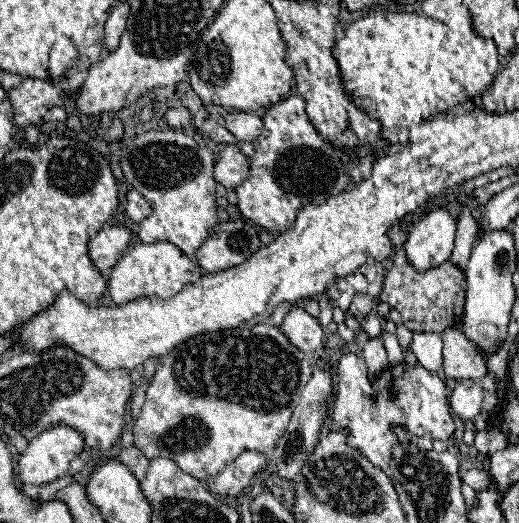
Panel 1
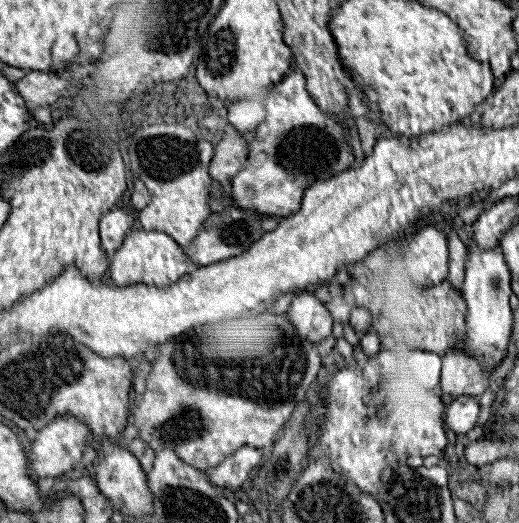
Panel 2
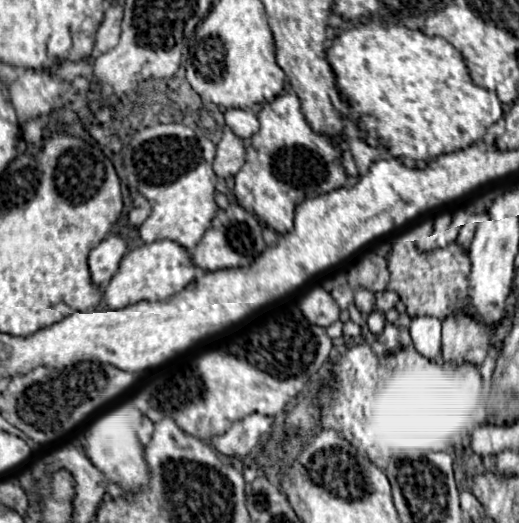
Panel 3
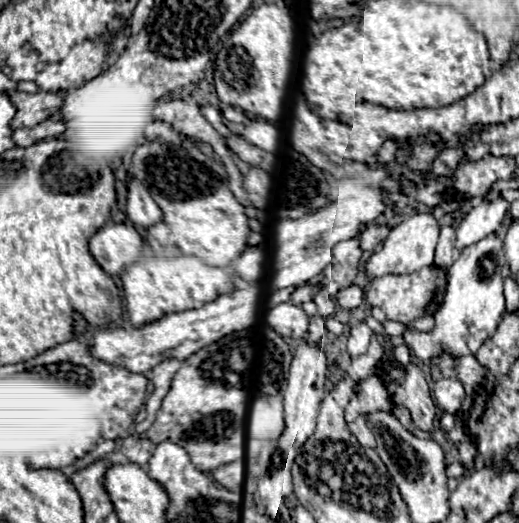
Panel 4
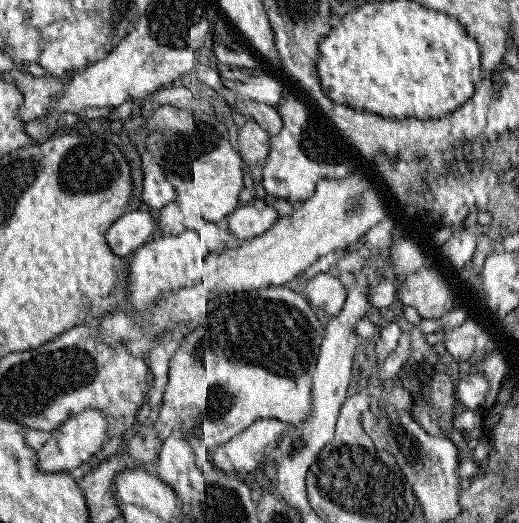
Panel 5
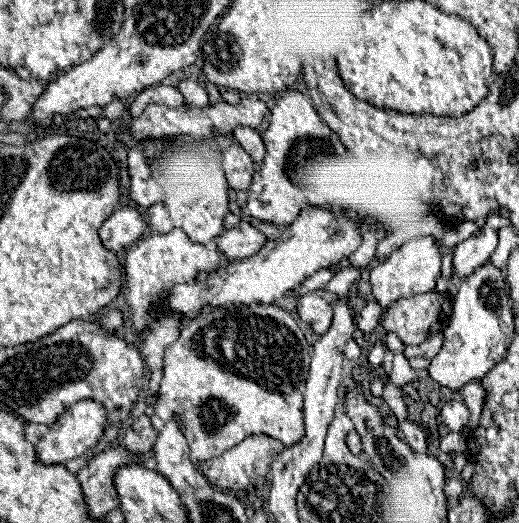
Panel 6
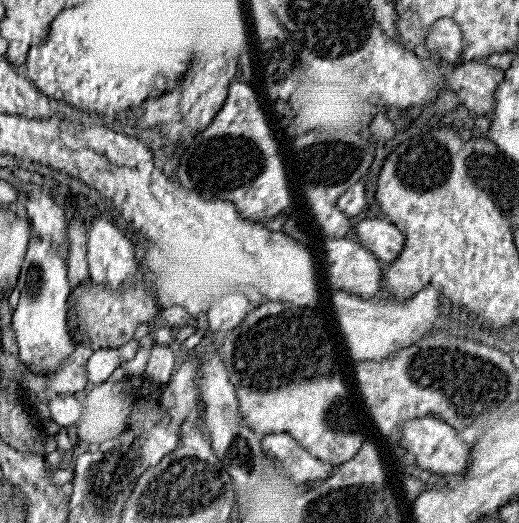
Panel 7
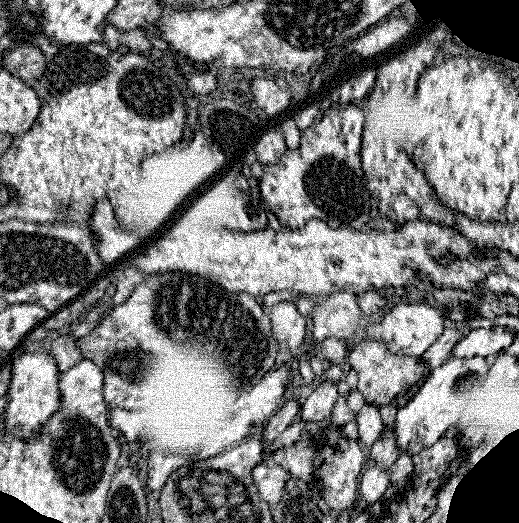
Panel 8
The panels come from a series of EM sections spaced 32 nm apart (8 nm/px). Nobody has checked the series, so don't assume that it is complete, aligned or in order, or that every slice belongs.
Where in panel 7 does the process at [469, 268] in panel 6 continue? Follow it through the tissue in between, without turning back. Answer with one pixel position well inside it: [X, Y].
[45, 218]

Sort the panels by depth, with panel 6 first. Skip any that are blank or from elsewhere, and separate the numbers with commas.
6, 5, 4, 8, 7, 1, 2, 3

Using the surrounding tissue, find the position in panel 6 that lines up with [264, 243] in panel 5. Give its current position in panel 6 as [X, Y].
[252, 263]

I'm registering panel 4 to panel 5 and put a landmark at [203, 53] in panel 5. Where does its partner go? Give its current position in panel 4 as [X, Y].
[205, 86]

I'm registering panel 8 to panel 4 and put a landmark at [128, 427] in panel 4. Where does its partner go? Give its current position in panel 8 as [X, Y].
[72, 323]

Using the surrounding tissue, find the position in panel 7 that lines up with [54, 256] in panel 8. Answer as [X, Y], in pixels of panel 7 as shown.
[446, 365]

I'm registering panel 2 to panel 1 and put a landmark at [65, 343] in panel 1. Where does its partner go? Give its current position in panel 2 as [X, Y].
[64, 326]

